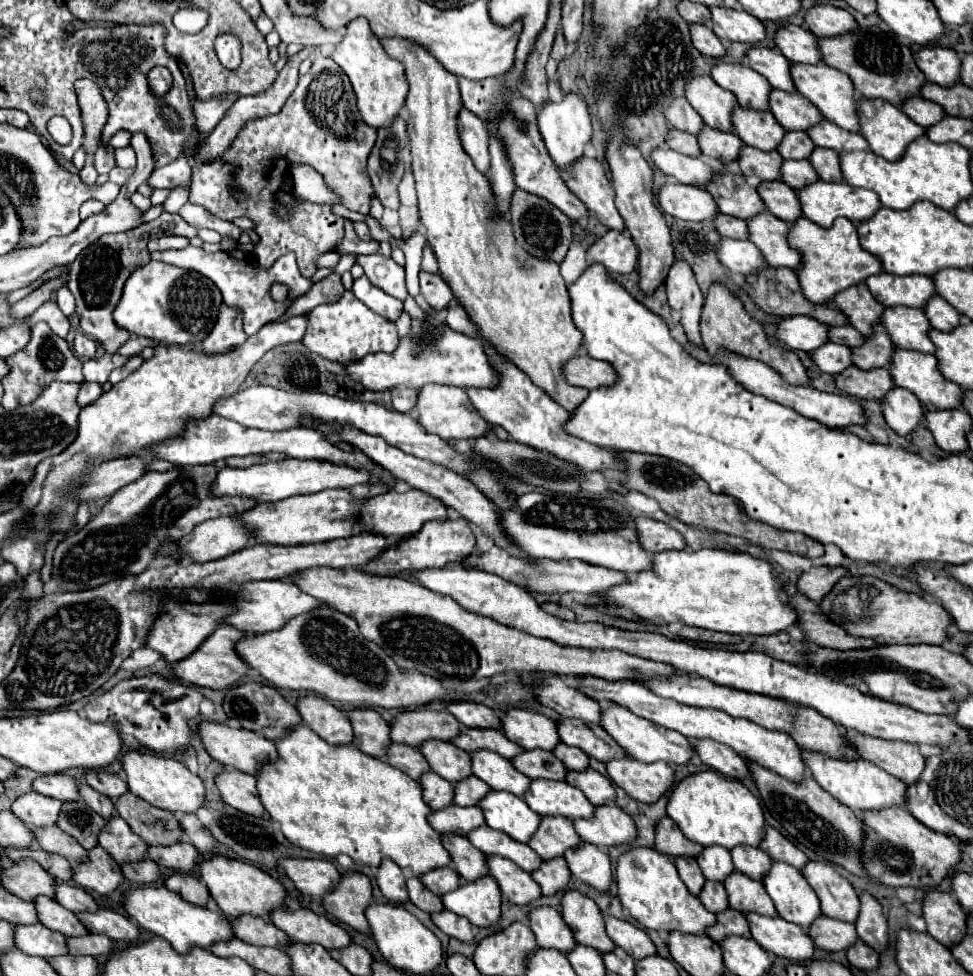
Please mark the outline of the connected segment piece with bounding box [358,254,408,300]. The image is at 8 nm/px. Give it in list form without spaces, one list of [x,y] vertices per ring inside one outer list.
[[[382,254],[358,256],[358,264],[364,268],[368,280],[386,294],[398,300],[404,300],[408,296],[404,284],[404,268],[398,266],[392,258],[386,258]]]

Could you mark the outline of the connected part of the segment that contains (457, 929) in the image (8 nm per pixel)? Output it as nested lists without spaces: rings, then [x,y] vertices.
[[[442,910],[442,912],[434,912],[430,914],[432,916],[432,922],[448,936],[452,938],[458,938],[462,942],[470,942],[474,938],[472,934],[472,924],[468,920],[464,920],[462,916],[456,916],[448,910]]]

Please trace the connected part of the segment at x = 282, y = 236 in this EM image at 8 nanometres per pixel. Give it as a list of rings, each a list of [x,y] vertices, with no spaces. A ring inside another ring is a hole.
[[[318,56],[318,58],[314,60],[314,66],[312,66],[312,70],[310,70],[308,74],[304,74],[304,76],[300,76],[300,80],[298,80],[298,86],[296,86],[296,90],[294,90],[294,92],[290,94],[290,98],[286,100],[286,104],[284,104],[284,108],[282,108],[282,110],[280,110],[280,112],[278,112],[276,116],[266,116],[266,118],[254,118],[254,120],[250,120],[248,124],[244,124],[244,126],[242,126],[242,130],[238,132],[238,136],[234,138],[234,142],[232,142],[232,146],[230,146],[230,148],[226,150],[226,154],[224,154],[222,158],[216,158],[214,162],[208,162],[208,164],[198,164],[198,160],[196,160],[196,148],[198,148],[198,146],[200,146],[200,144],[202,144],[204,140],[206,140],[206,134],[200,134],[200,132],[198,132],[198,136],[196,136],[196,144],[194,144],[194,148],[192,148],[192,152],[188,152],[188,154],[186,154],[186,156],[188,156],[188,164],[192,166],[192,192],[190,192],[190,202],[192,202],[192,204],[200,204],[200,206],[204,206],[206,210],[210,210],[210,212],[212,212],[214,216],[218,216],[218,218],[222,218],[222,220],[228,220],[228,218],[236,218],[236,216],[248,216],[248,218],[252,218],[252,220],[256,222],[256,228],[254,228],[254,230],[256,230],[256,234],[258,234],[260,238],[260,241],[258,242],[257,245],[255,245],[255,249],[254,249],[254,255],[256,256],[256,258],[258,258],[256,259],[256,261],[259,266],[264,266],[264,268],[270,268],[270,266],[274,264],[274,260],[278,260],[280,256],[284,256],[284,254],[288,254],[288,252],[294,252],[294,254],[296,254],[296,262],[298,262],[298,268],[300,268],[300,274],[302,274],[302,276],[306,276],[306,278],[312,278],[312,276],[314,276],[314,272],[316,272],[316,266],[314,266],[314,260],[316,260],[316,258],[318,258],[320,254],[324,254],[324,252],[332,252],[332,250],[336,248],[336,244],[338,244],[338,242],[342,240],[342,236],[344,236],[344,218],[342,218],[342,216],[336,216],[336,214],[332,212],[332,206],[334,206],[334,204],[314,204],[314,202],[308,202],[308,200],[302,200],[302,198],[296,198],[296,196],[294,196],[294,200],[296,200],[296,206],[288,206],[288,204],[282,204],[282,202],[280,202],[280,198],[278,198],[278,196],[280,196],[280,190],[282,190],[282,186],[284,186],[284,180],[286,180],[286,174],[290,172],[290,168],[292,168],[294,164],[308,164],[308,166],[312,166],[312,168],[314,168],[314,170],[316,170],[316,172],[318,172],[318,174],[320,174],[320,176],[324,178],[324,182],[326,182],[326,186],[328,186],[328,188],[330,188],[330,190],[332,190],[334,194],[338,194],[338,196],[340,196],[340,204],[342,204],[342,206],[346,206],[346,208],[350,208],[350,210],[354,210],[354,212],[360,212],[360,214],[368,214],[368,212],[370,212],[370,200],[372,200],[372,196],[374,196],[374,190],[372,190],[372,184],[370,184],[370,180],[368,180],[368,172],[366,172],[366,160],[368,160],[368,154],[370,154],[370,150],[372,150],[372,146],[374,146],[374,142],[376,142],[376,130],[374,130],[374,128],[368,128],[368,126],[366,126],[366,124],[364,124],[364,122],[360,120],[360,112],[356,112],[356,96],[354,96],[354,92],[352,92],[352,86],[348,84],[348,76],[344,76],[344,72],[340,72],[340,68],[338,68],[338,66],[334,64],[334,60],[330,60],[330,58],[324,58],[324,56]],[[238,192],[242,192],[242,194],[244,194],[244,198],[242,198],[240,202],[236,200],[236,194],[238,194]],[[280,204],[282,204],[282,206],[284,206],[284,208],[288,210],[288,218],[280,218],[280,216],[278,216],[278,212],[276,212],[276,208],[278,208]]]

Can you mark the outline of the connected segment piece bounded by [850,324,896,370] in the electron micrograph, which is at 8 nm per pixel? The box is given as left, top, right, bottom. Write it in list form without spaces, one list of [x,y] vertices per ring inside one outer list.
[[[874,324],[872,336],[868,336],[862,346],[850,348],[852,350],[852,364],[862,370],[872,370],[872,368],[882,368],[882,366],[886,368],[894,348],[896,346],[892,344],[892,340],[888,340],[884,326]]]

